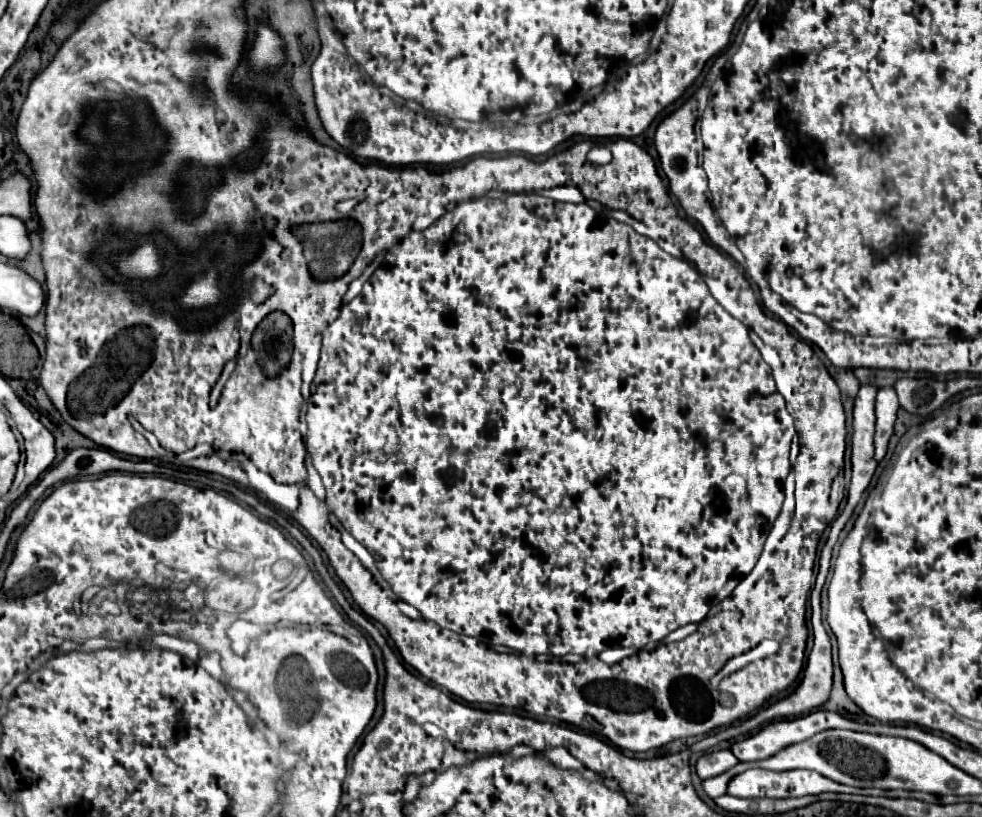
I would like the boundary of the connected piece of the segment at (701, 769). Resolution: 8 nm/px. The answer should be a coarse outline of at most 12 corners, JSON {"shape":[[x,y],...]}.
{"shape":[[731,750],[703,754],[697,762],[701,780],[719,776],[739,760]]}

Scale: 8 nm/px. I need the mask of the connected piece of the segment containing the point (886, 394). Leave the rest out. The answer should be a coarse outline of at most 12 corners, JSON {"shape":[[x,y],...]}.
{"shape":[[895,388],[877,392],[875,460],[881,462],[899,410]]}

